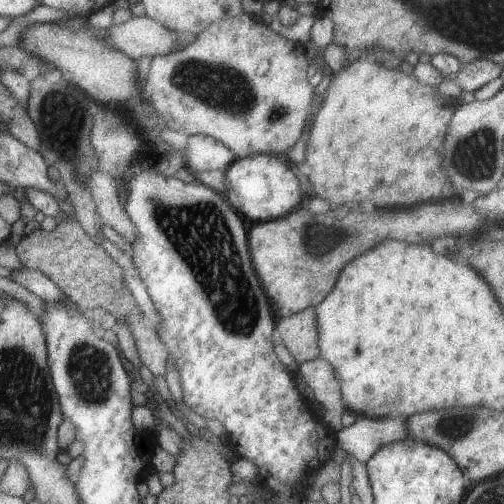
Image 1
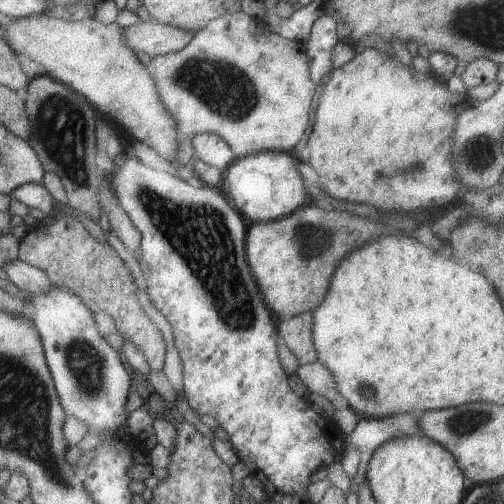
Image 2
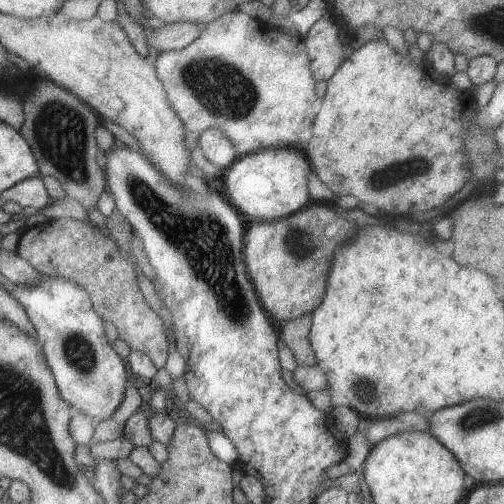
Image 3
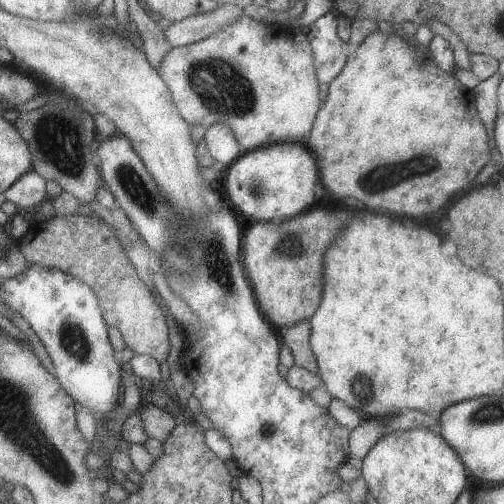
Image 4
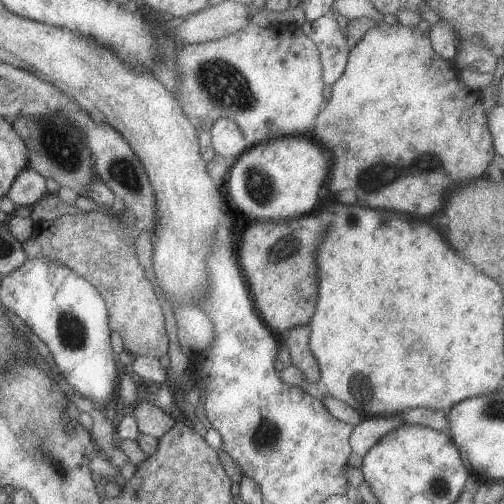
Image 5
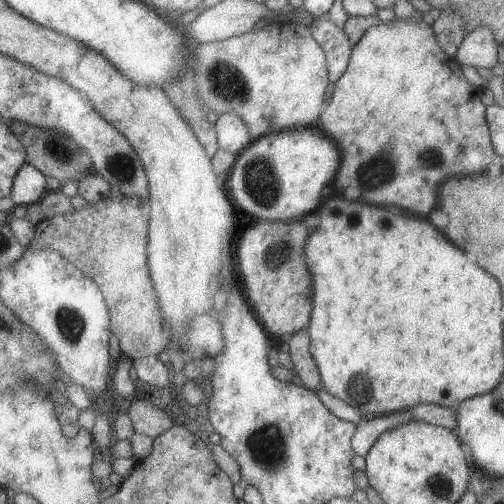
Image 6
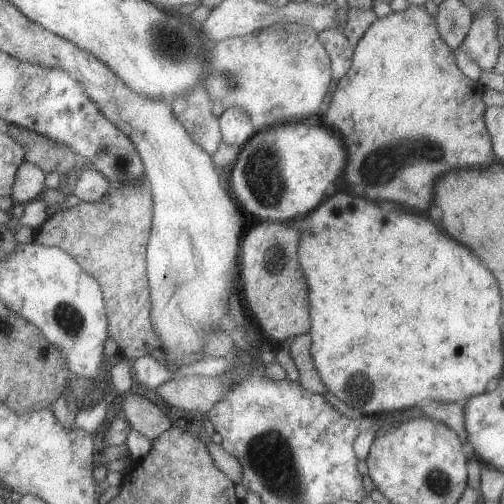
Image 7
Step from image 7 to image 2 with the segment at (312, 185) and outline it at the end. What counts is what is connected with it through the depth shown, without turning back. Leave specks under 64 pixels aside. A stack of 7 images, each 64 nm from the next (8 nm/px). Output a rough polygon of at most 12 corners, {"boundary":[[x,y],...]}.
{"boundary":[[285,152],[233,160],[231,206],[257,222],[309,204]]}

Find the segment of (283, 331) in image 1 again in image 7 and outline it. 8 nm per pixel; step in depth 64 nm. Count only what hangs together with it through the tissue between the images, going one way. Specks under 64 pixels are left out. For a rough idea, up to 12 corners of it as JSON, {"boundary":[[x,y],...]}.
{"boundary":[[311,336],[291,338],[285,346],[307,392],[327,392],[311,358]]}

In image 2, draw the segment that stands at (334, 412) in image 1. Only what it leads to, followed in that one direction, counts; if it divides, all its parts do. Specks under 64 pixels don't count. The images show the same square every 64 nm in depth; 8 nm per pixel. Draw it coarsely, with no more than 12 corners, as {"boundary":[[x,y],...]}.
{"boundary":[[319,360],[295,374],[309,394],[329,402],[341,396],[331,370]]}

